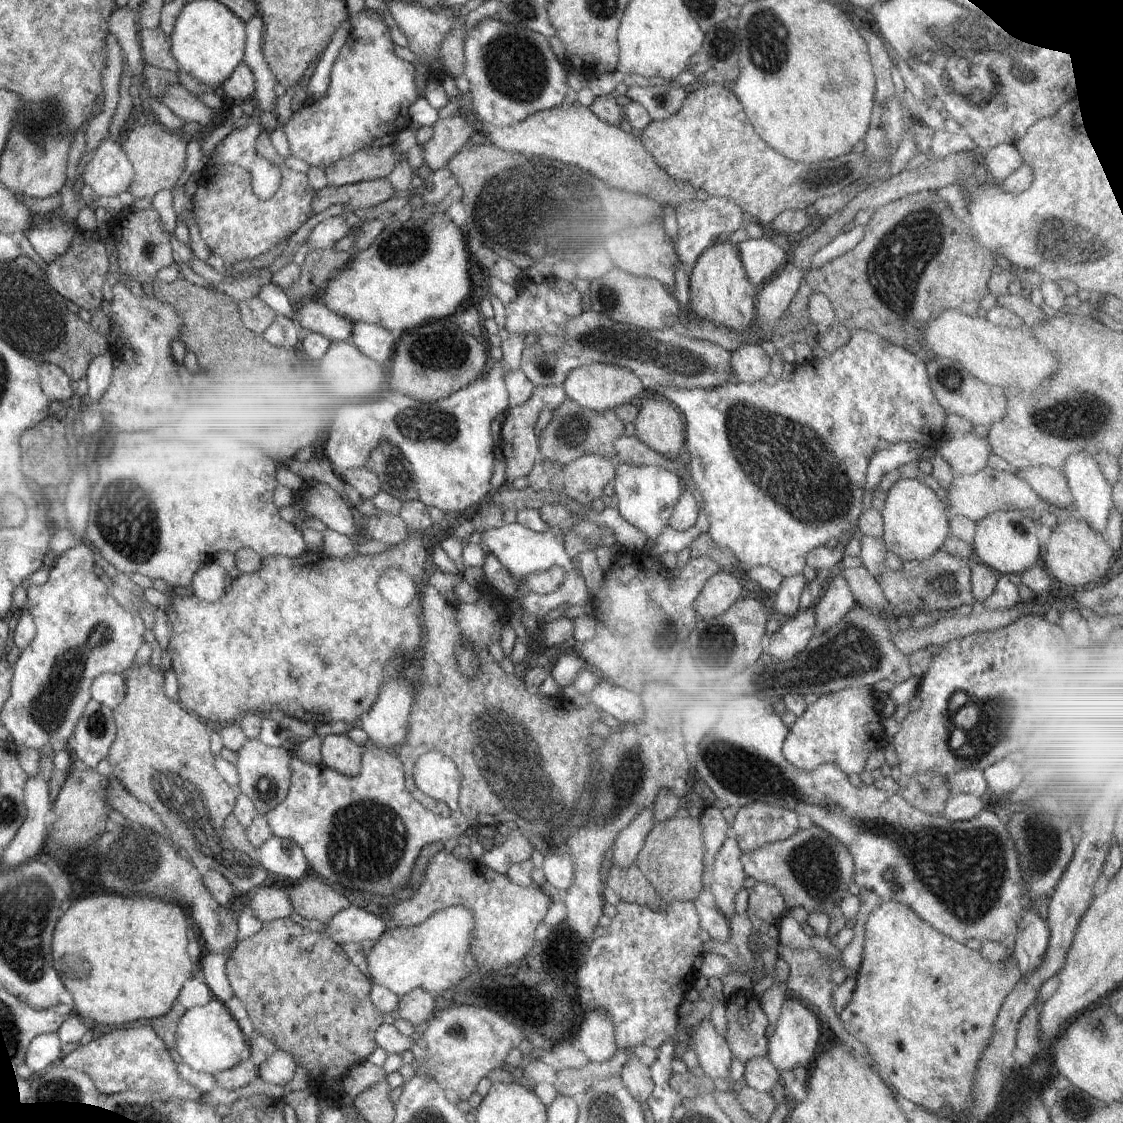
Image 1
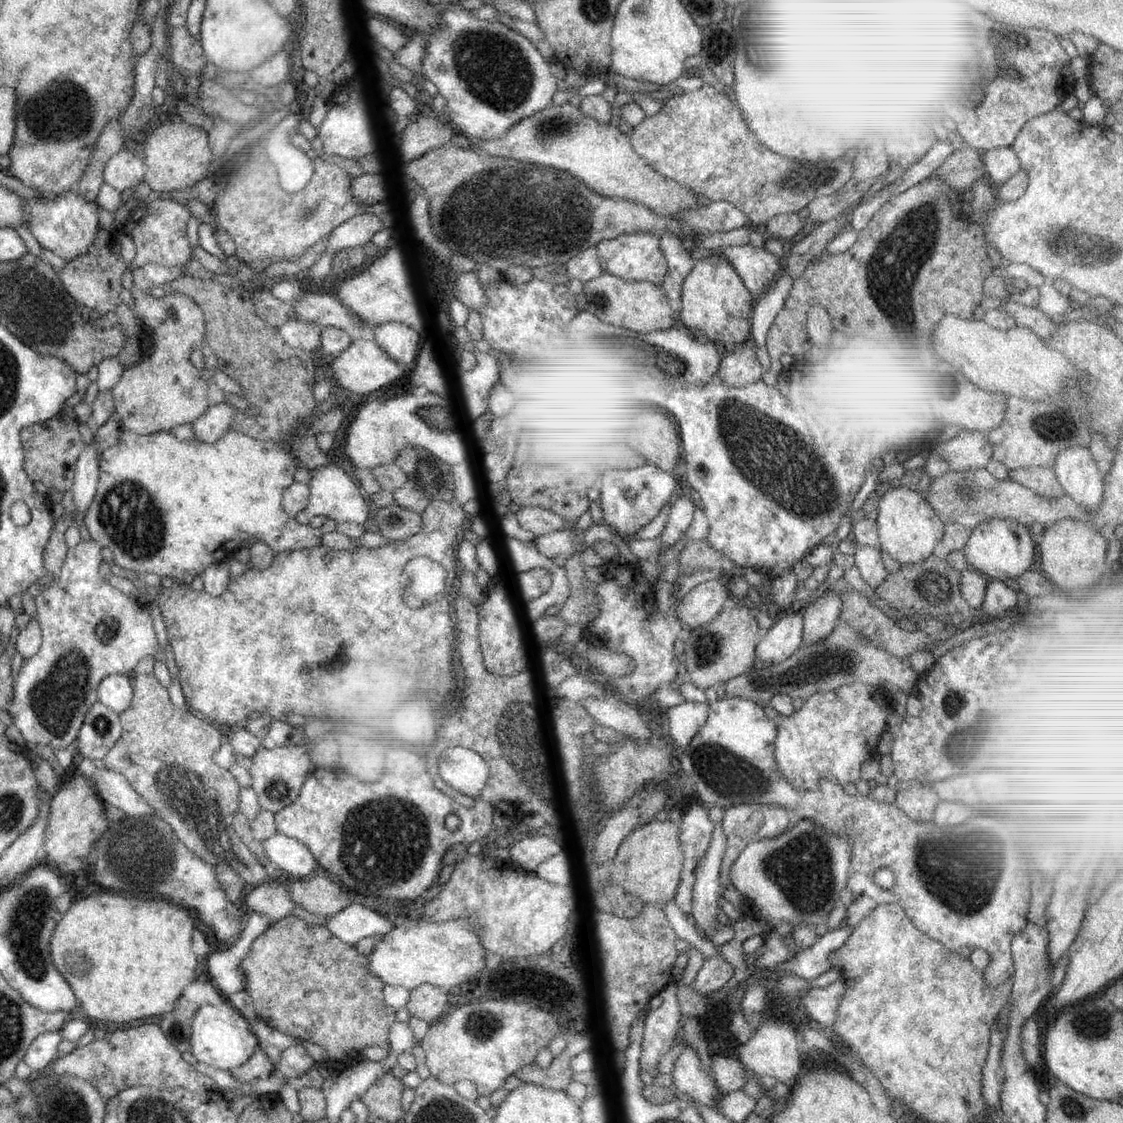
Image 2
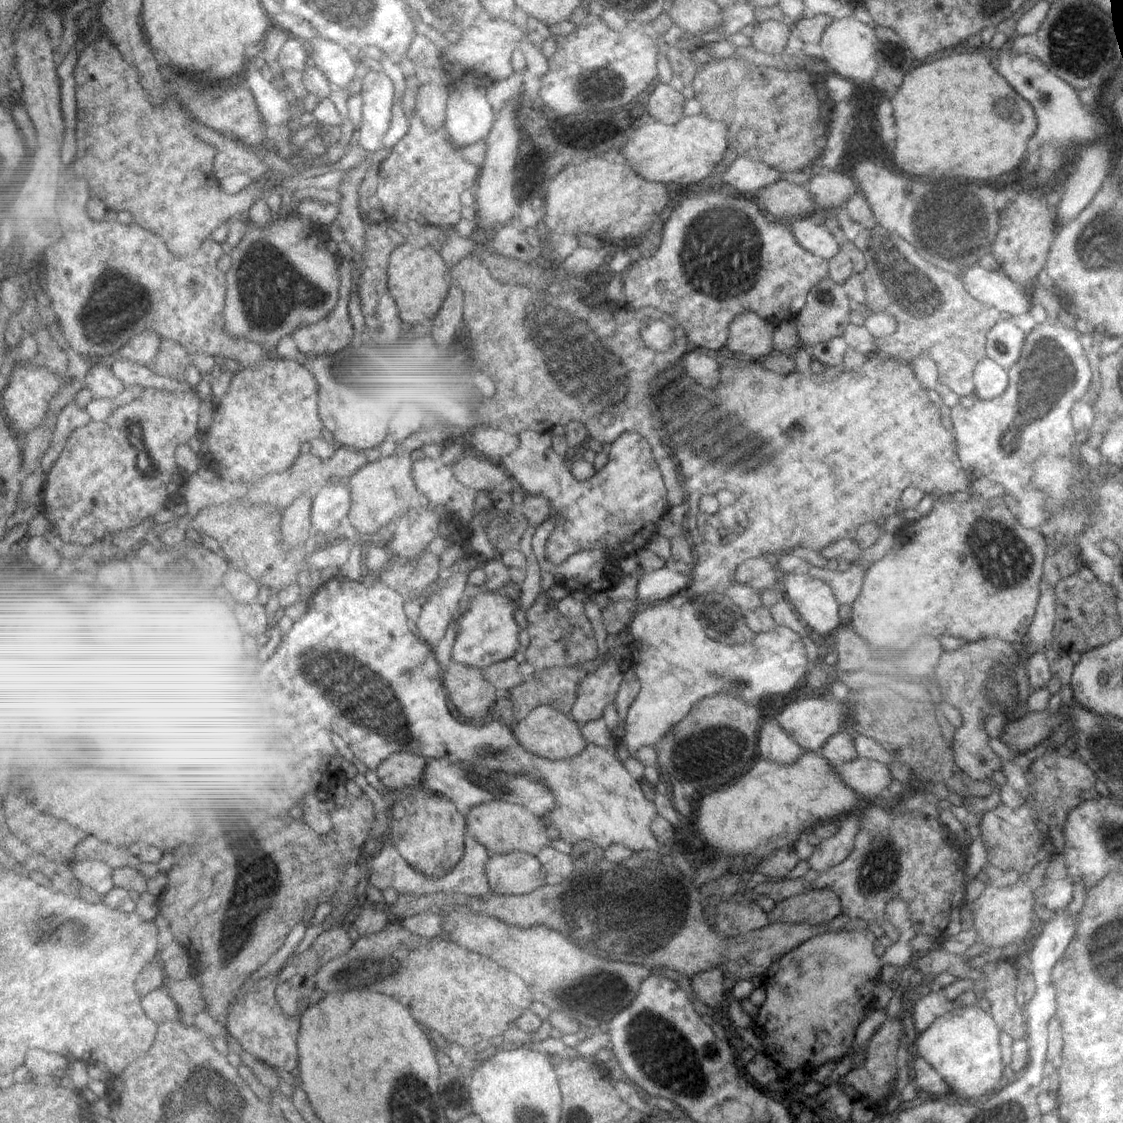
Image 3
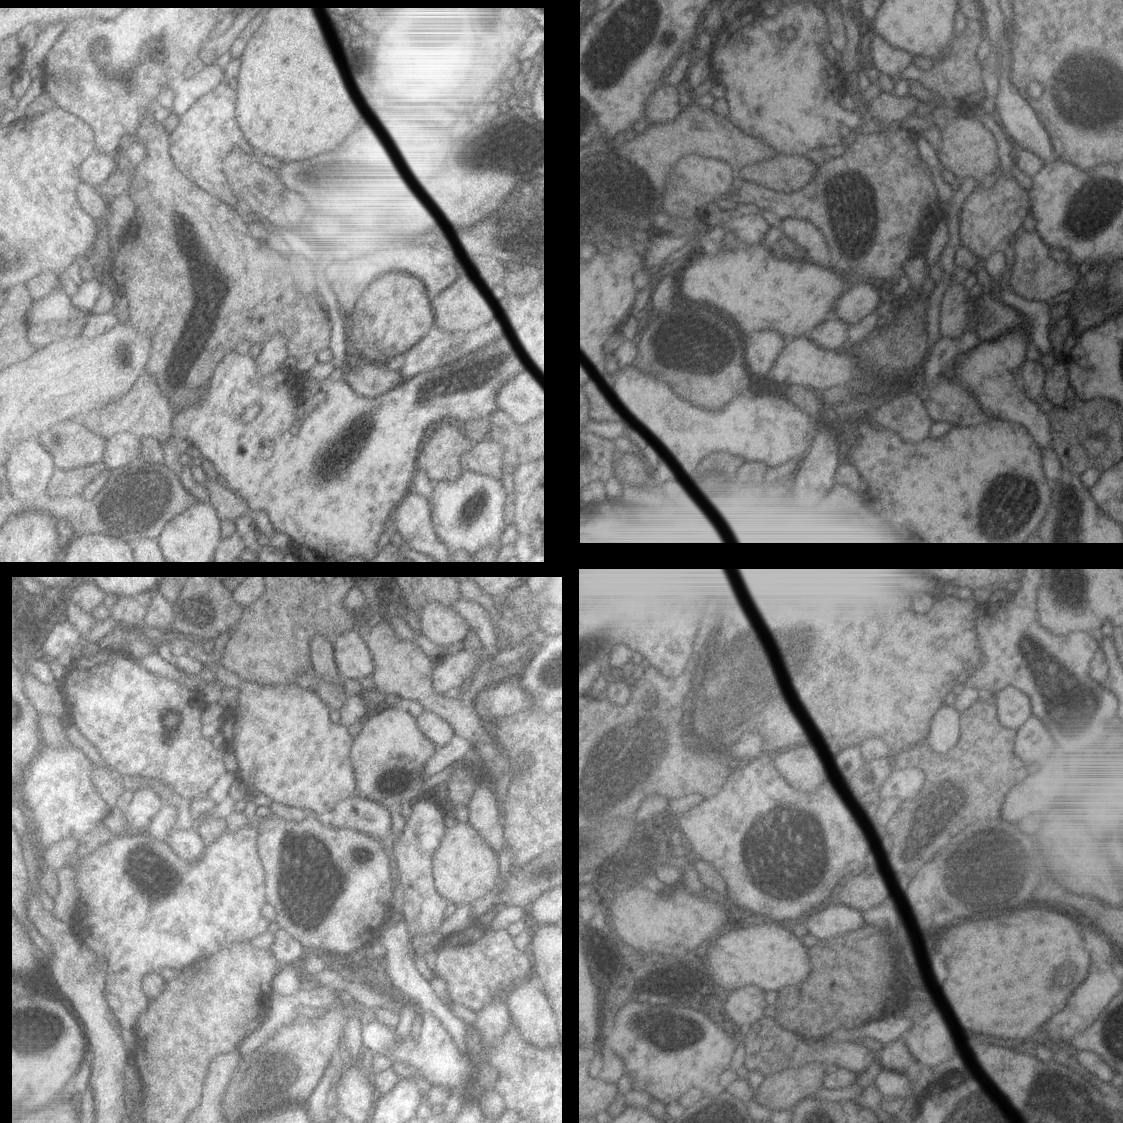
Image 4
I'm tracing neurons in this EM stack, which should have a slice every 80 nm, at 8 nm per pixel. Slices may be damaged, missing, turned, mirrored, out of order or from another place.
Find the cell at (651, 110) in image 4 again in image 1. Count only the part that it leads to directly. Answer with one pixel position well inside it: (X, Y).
(451, 133)

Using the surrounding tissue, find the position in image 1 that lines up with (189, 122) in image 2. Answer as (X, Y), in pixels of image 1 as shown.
(168, 127)

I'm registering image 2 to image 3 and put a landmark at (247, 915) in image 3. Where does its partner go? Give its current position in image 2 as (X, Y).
(907, 246)

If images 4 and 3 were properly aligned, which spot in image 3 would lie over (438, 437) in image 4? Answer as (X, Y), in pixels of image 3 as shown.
(460, 699)

